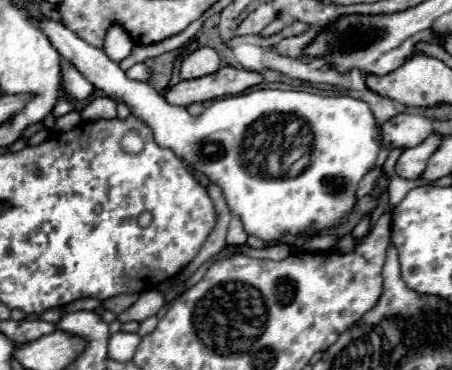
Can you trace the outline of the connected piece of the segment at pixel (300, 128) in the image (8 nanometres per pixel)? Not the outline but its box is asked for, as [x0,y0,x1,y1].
[40,20,382,242]

